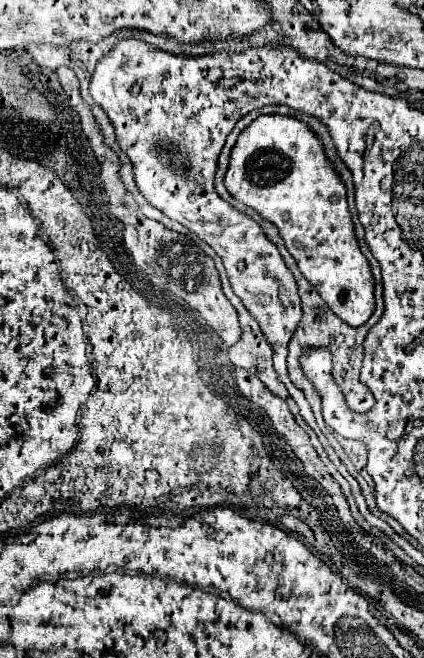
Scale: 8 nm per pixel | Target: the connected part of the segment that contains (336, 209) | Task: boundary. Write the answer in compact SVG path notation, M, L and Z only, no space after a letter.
M260 115L256 121L252 121L238 135L238 141L230 153L224 185L236 201L258 211L266 221L278 227L280 237L284 239L290 255L296 259L302 275L318 289L326 305L344 323L360 327L368 321L374 311L374 277L354 235L346 205L346 187L326 159L322 143L304 123L286 115Z

